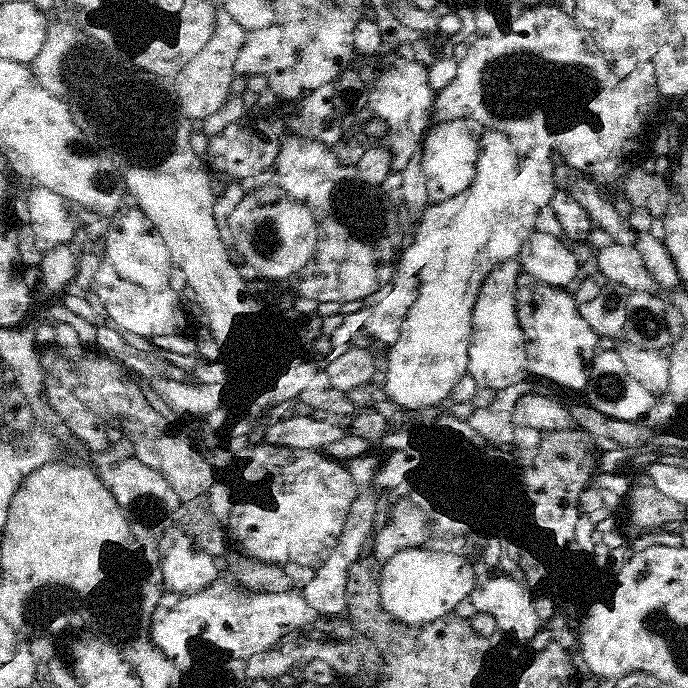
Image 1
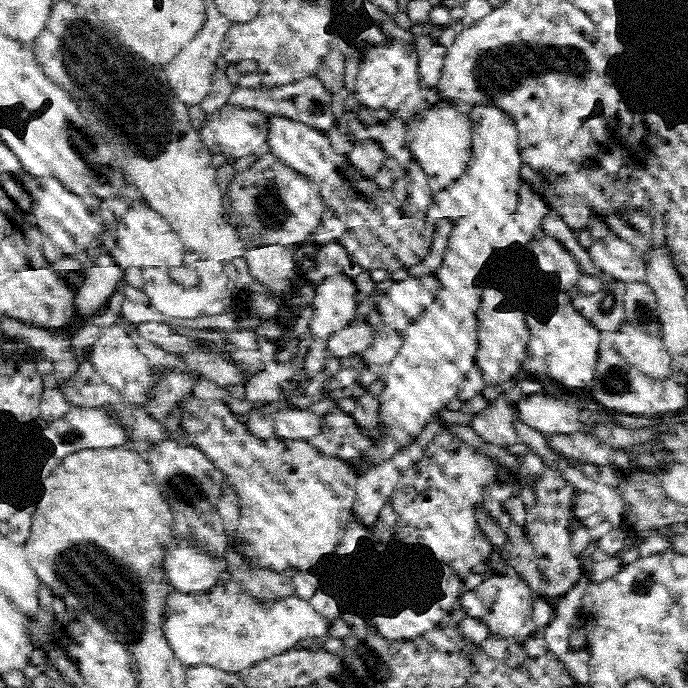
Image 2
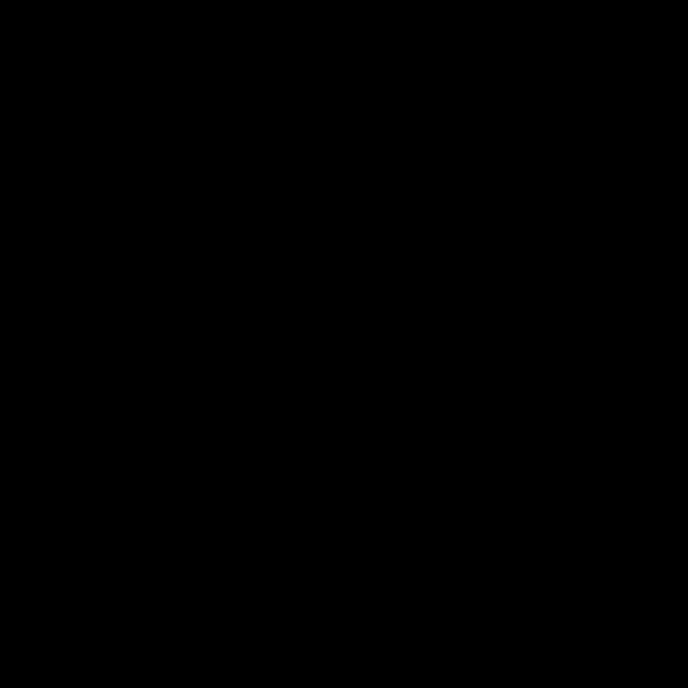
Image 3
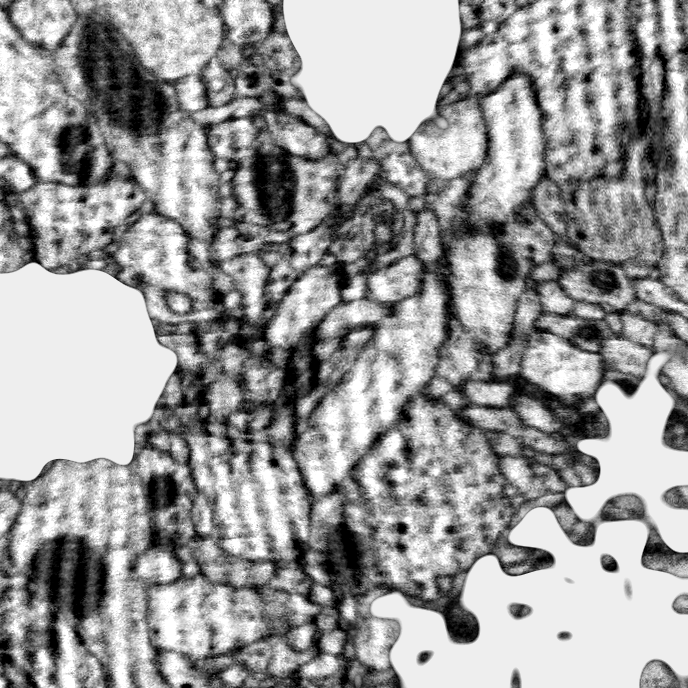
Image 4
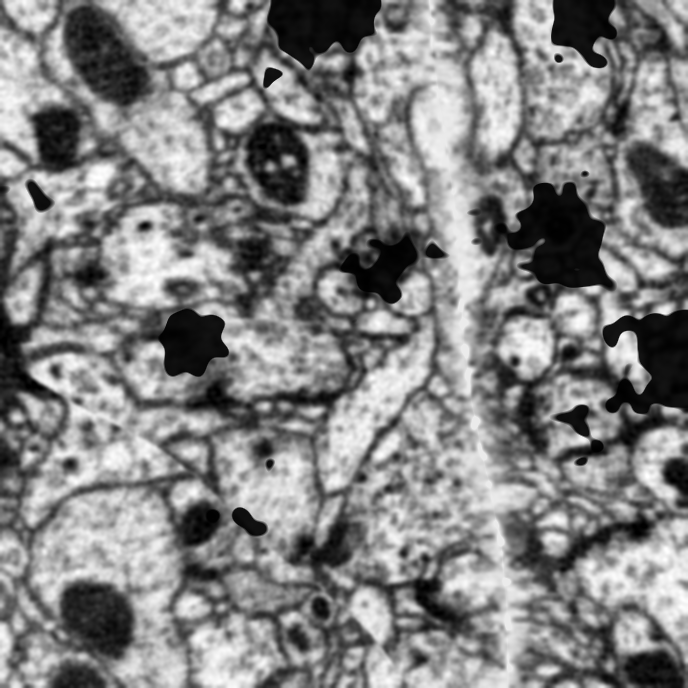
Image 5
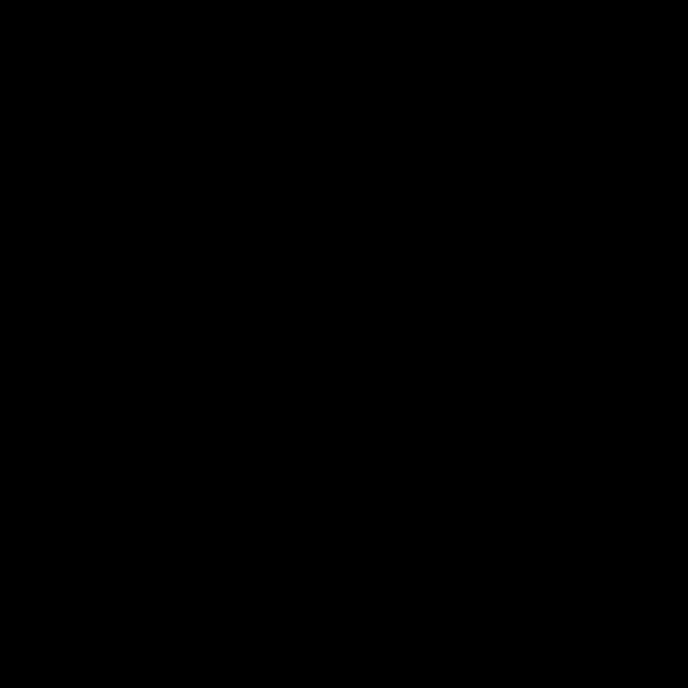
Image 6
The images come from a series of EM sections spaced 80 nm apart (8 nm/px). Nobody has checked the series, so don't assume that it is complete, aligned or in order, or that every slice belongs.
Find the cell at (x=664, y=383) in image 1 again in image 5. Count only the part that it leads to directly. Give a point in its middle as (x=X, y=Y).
(x=571, y=315)

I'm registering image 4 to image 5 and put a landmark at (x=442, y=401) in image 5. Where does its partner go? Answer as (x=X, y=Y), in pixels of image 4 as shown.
(x=452, y=398)

